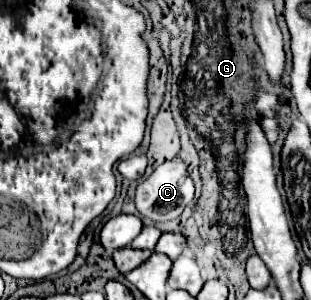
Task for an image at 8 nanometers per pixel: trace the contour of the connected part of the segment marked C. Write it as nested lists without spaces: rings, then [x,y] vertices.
[[[174,158],[168,160],[164,164],[160,164],[146,180],[142,180],[136,188],[136,208],[142,216],[154,220],[154,222],[166,222],[166,220],[174,220],[182,214],[184,206],[190,204],[194,198],[194,182],[188,174],[188,166],[184,160]]]

